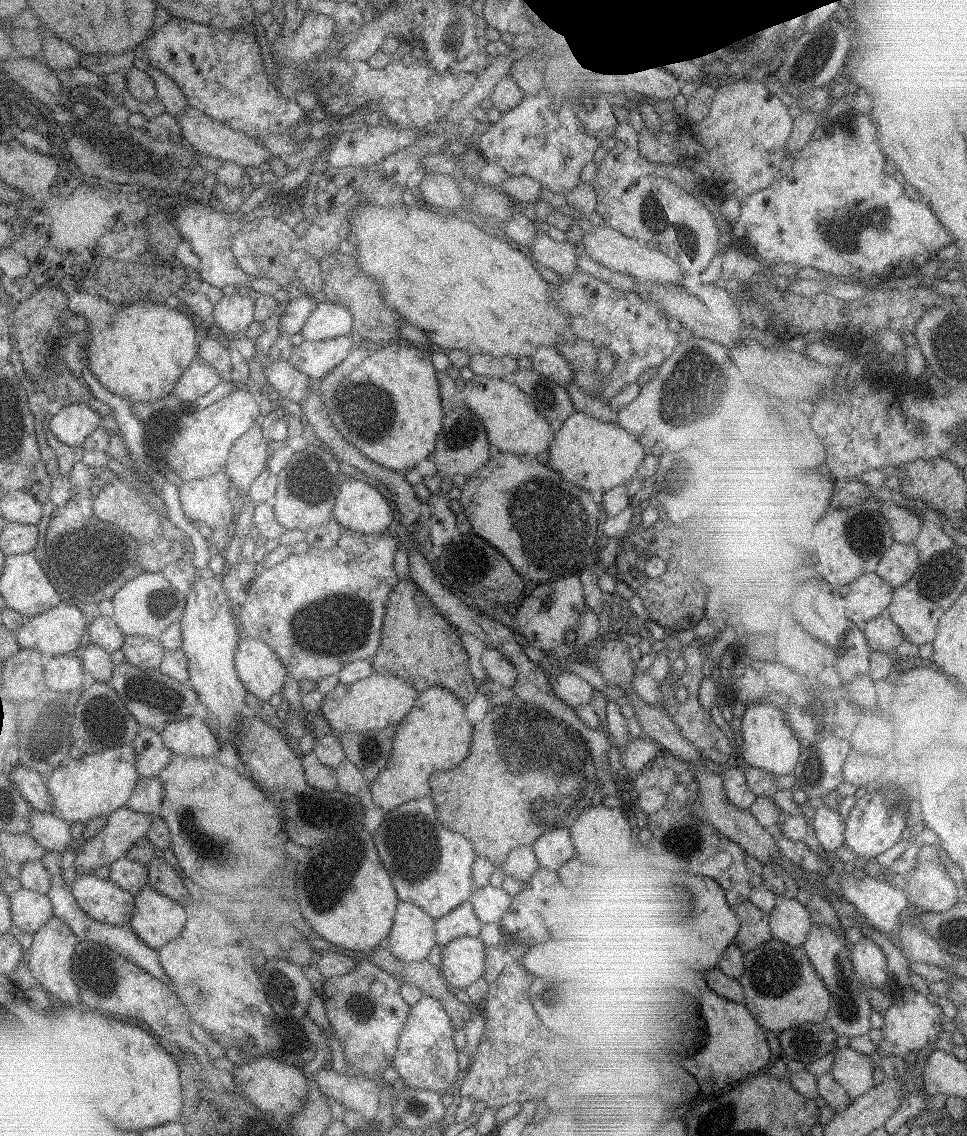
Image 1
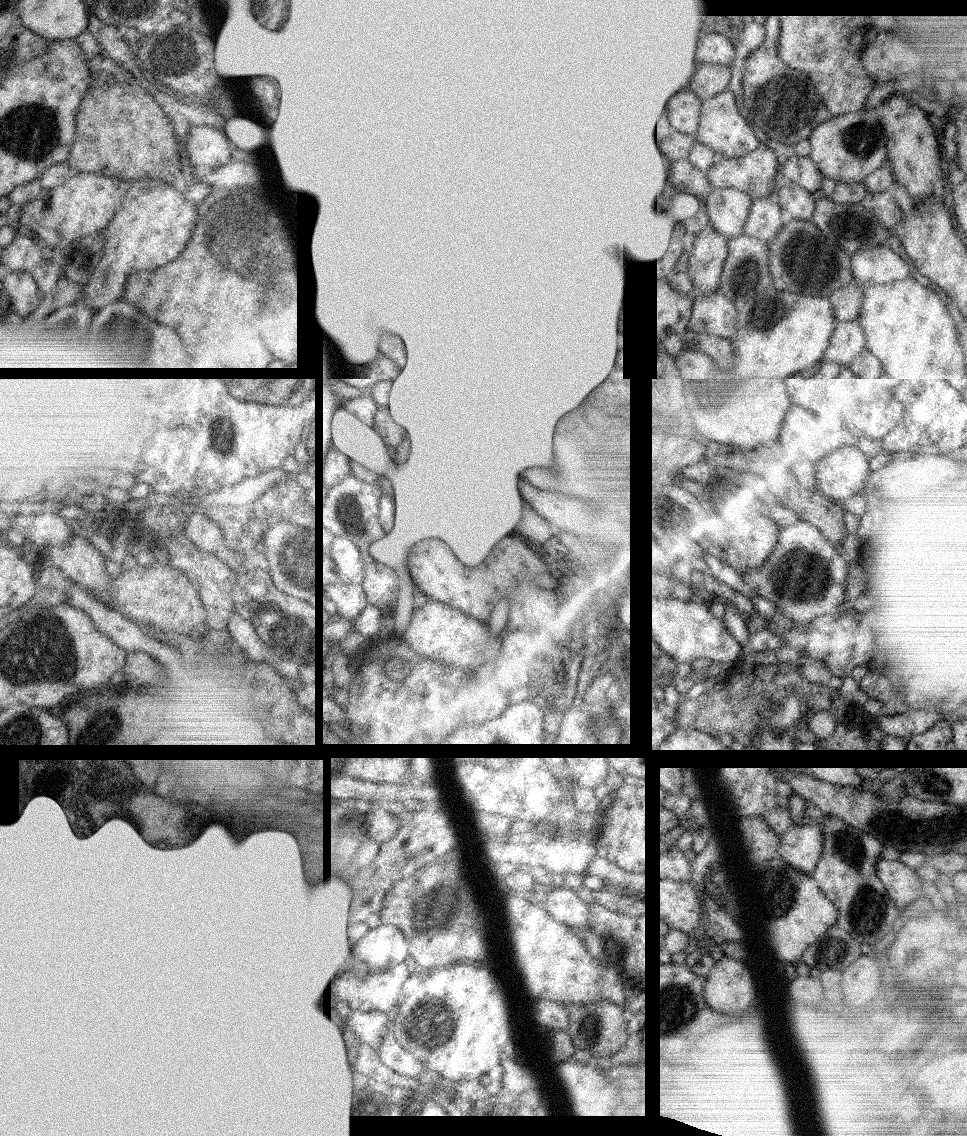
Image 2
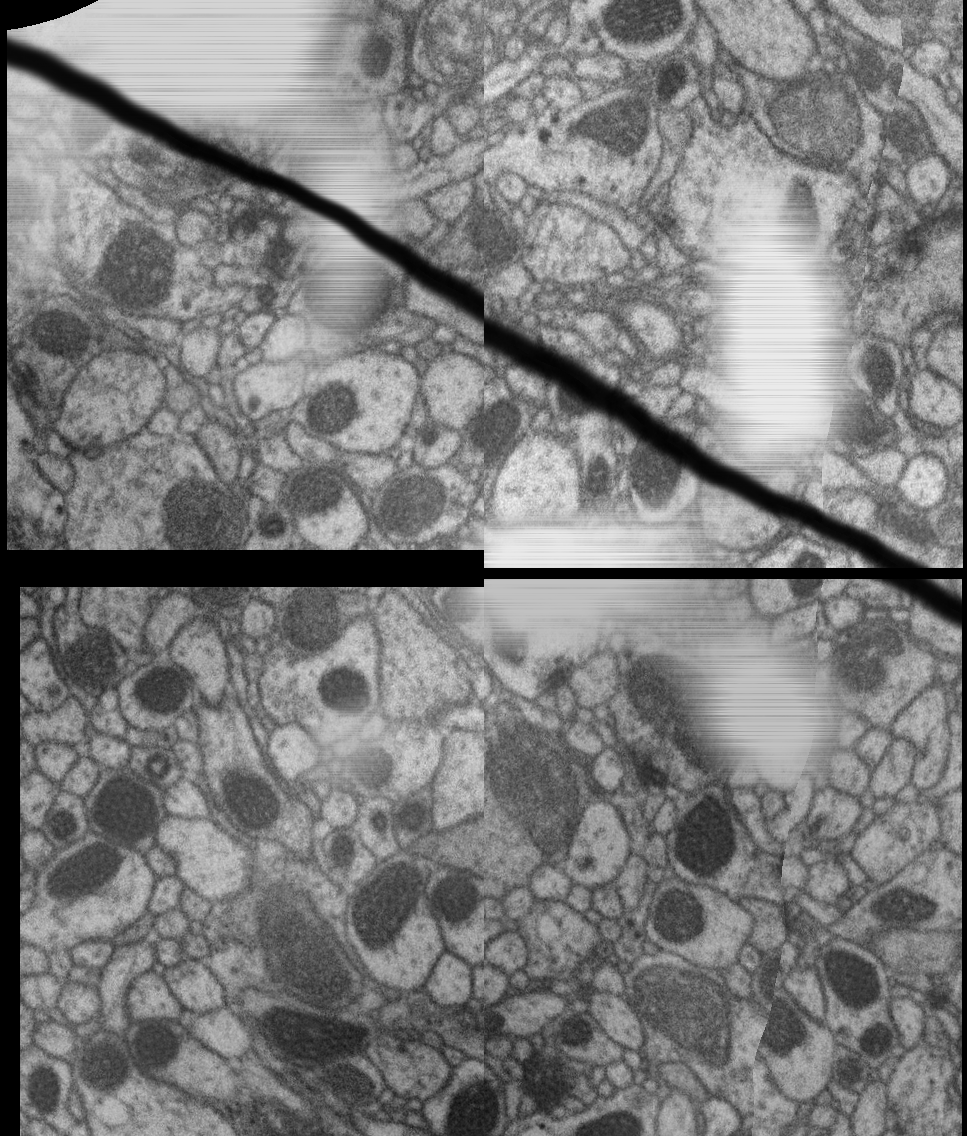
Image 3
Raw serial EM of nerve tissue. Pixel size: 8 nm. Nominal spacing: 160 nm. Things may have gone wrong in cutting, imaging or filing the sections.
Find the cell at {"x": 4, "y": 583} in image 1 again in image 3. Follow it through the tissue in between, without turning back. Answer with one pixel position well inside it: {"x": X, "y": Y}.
{"x": 36, "y": 675}

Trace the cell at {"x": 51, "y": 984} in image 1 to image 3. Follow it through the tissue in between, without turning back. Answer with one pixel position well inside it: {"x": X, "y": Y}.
{"x": 127, "y": 962}

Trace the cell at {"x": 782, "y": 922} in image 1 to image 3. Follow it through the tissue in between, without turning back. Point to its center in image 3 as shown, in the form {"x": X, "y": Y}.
{"x": 803, "y": 986}

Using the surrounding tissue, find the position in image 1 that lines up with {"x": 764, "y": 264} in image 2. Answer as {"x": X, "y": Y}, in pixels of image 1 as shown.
{"x": 62, "y": 719}

